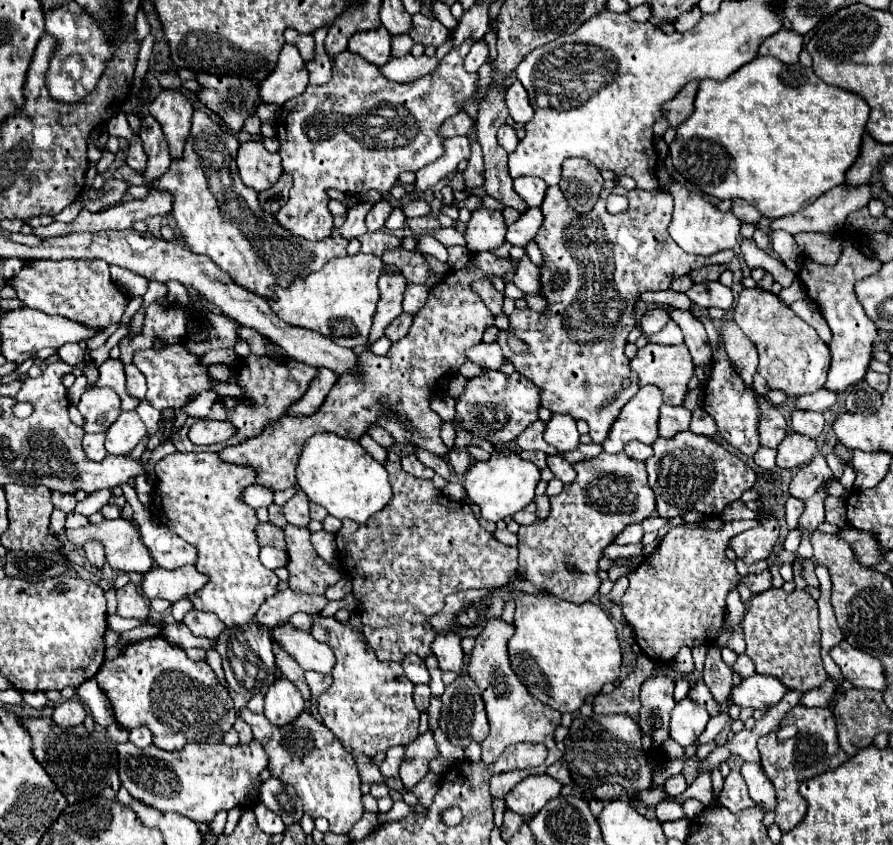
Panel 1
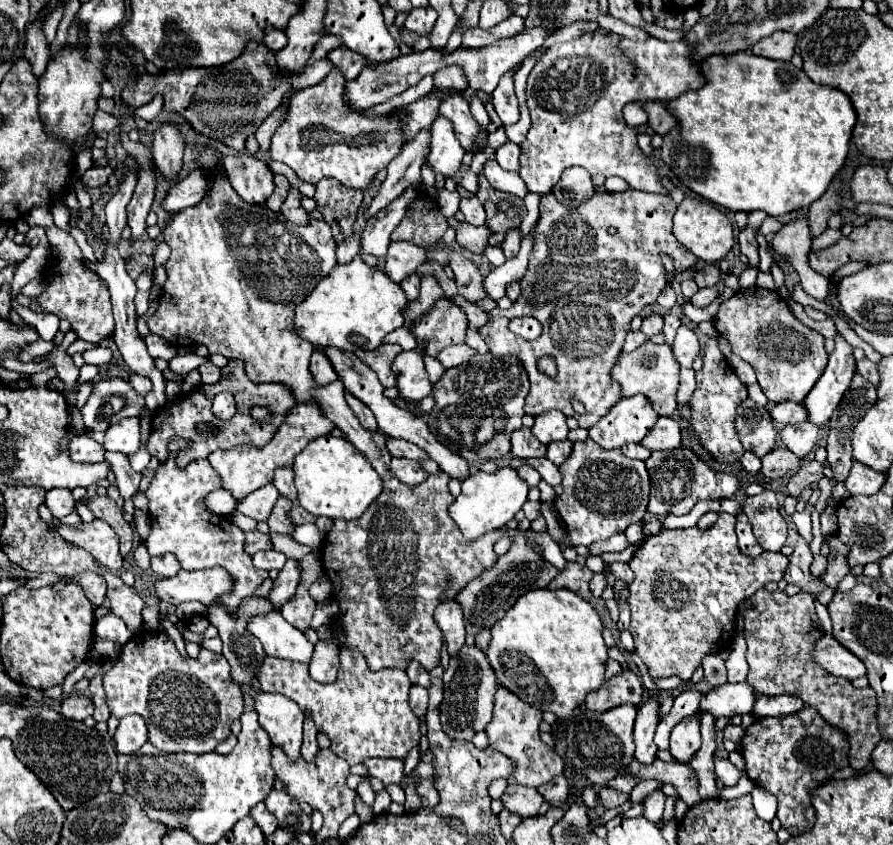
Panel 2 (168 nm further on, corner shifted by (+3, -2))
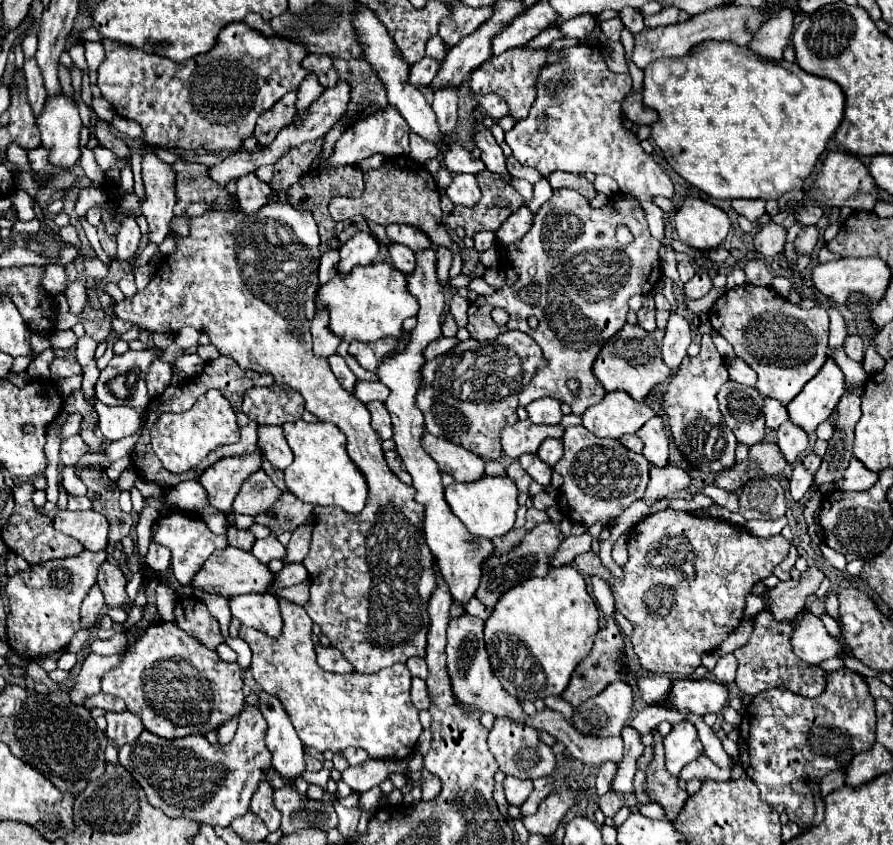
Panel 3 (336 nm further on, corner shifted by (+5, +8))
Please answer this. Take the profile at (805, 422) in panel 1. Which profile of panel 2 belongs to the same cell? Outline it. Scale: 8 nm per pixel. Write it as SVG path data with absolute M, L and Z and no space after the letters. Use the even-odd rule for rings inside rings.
M801 422L797 426L785 426L781 430L781 440L793 454L805 458L815 446L817 434L819 434L817 426L813 426L811 422Z

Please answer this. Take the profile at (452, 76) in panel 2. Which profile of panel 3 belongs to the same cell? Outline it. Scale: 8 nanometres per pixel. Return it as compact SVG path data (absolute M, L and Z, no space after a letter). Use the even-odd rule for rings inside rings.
M423 58L423 60L419 60L417 64L413 64L411 66L411 84L413 86L429 86L431 84L431 80L435 78L435 74L437 74L437 70L439 70L439 62L437 60L433 60L433 58Z

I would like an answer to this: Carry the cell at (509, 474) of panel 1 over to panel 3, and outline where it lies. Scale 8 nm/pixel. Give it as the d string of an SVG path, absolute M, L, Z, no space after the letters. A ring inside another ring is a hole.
M485 476L471 484L453 482L445 488L447 504L451 506L453 514L465 524L465 528L479 538L497 538L505 536L513 524L515 524L515 512L517 512L517 486L509 476Z

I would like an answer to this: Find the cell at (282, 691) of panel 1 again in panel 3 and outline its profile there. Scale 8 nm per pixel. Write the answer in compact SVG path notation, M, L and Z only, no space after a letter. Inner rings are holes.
M259 692L259 700L261 700L259 710L269 724L265 746L271 752L271 768L293 784L305 772L303 742L299 740L293 724L289 722L287 712L283 710L281 702L275 696Z

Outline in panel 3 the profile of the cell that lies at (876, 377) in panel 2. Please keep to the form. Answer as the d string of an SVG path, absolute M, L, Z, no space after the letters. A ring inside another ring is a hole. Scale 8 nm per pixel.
M857 334L847 336L847 338L845 338L845 344L843 344L843 352L845 352L851 360L861 362L861 360L863 360L863 340L861 340L861 336L857 336Z

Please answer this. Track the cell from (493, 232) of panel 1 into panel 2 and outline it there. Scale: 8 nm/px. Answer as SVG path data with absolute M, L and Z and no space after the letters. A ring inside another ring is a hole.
M461 198L459 210L465 214L465 222L469 222L473 226L485 224L485 210L477 198Z

